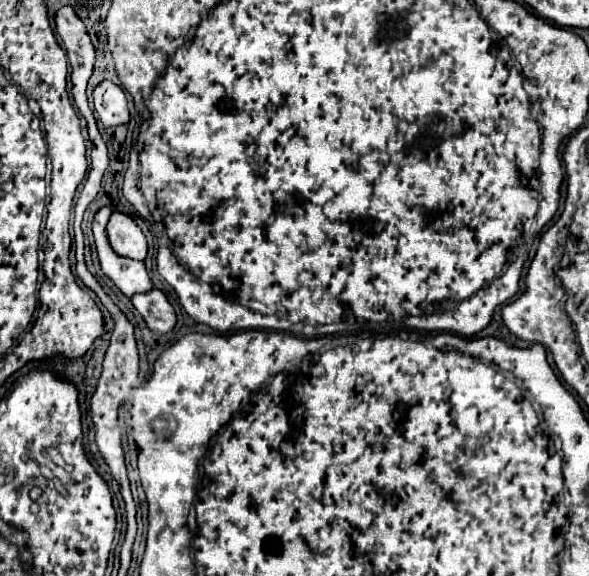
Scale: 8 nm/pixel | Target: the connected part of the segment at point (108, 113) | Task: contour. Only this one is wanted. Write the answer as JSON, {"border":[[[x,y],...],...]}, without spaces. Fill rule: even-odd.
{"border":[[[102,81],[94,89],[94,107],[106,129],[118,127],[118,125],[128,125],[128,121],[130,121],[126,95],[112,81]]]}

